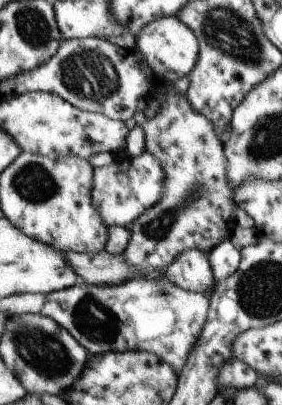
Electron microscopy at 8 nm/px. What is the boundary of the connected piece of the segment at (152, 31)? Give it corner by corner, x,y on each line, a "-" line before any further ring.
176,16
156,19
146,27
142,27
136,40
136,50
144,55
155,76
165,78
172,83
189,75
196,67
200,53
196,35

